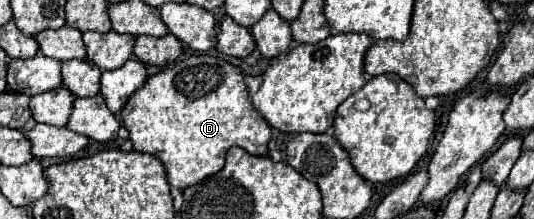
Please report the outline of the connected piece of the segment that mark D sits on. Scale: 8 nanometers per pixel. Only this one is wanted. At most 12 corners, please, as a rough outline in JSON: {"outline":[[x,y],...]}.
{"outline":[[192,55],[122,109],[170,187],[268,155],[242,71]]}

